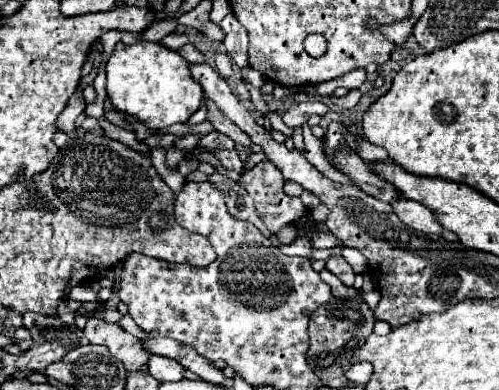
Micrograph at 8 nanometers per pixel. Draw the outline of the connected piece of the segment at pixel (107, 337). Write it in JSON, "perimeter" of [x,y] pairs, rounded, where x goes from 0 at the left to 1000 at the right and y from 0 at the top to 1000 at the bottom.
{"perimeter":[[[174,818],[174,833],[166,844],[170,864],[190,885],[210,885],[238,926],[246,926],[255,956],[291,946],[303,900],[295,900],[283,879],[283,869],[267,864],[263,854],[246,849],[238,828],[214,828],[210,818]]]}

